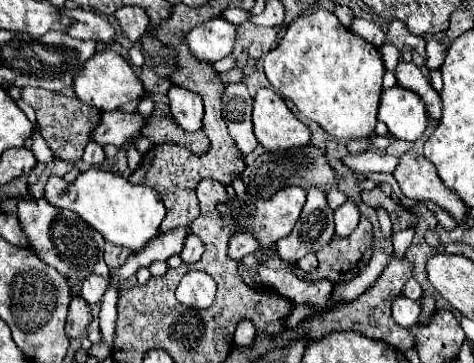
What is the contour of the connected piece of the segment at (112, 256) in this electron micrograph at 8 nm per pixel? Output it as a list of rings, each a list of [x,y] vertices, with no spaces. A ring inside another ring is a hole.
[[[111,242],[105,244],[105,262],[109,264],[109,268],[117,268],[123,266],[123,262],[127,260],[127,256],[131,256],[131,252],[127,248],[119,248]]]

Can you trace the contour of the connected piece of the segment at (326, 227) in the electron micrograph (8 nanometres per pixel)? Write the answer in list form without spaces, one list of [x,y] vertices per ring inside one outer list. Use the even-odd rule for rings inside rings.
[[[319,188],[307,190],[307,202],[289,236],[279,240],[277,256],[285,264],[295,264],[309,252],[319,252],[335,234],[333,210],[327,208],[325,194]]]

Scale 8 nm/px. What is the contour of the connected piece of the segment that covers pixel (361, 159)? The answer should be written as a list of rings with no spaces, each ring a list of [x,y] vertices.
[[[367,150],[363,154],[355,154],[355,156],[345,156],[343,162],[355,170],[355,172],[387,172],[387,174],[393,174],[397,164],[399,164],[399,156],[389,156],[389,154],[383,154],[383,152],[377,152],[377,150]]]

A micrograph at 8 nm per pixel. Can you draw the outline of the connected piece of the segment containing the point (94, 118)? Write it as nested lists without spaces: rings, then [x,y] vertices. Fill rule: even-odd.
[[[23,88],[21,98],[35,110],[41,136],[47,140],[47,146],[53,150],[53,154],[57,158],[71,160],[71,162],[79,160],[85,144],[89,142],[89,134],[95,128],[95,122],[99,122],[101,112],[83,104],[75,96],[55,94],[55,92],[49,92],[45,88]]]

